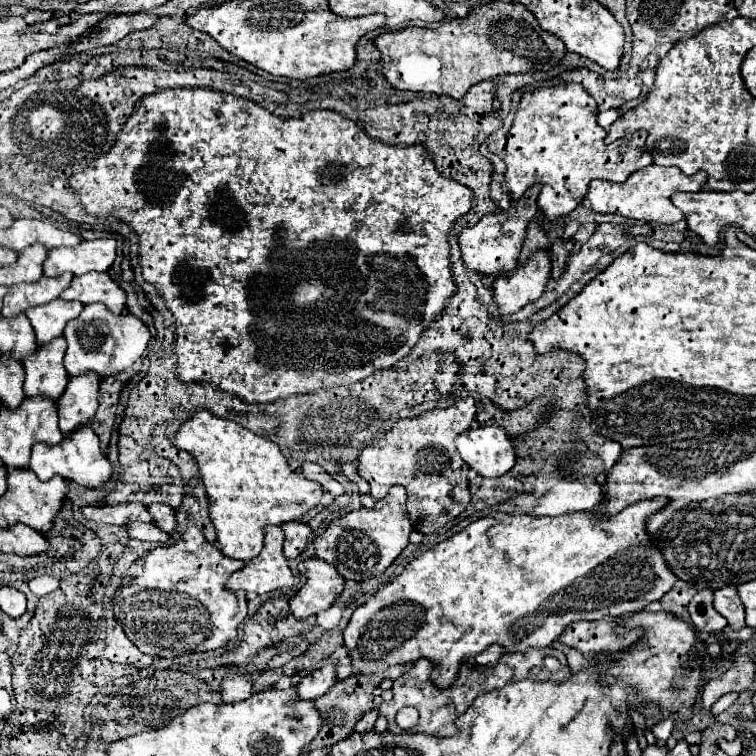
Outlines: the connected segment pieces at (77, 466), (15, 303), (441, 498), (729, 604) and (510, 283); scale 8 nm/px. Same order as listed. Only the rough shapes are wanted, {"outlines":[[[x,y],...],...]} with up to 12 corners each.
{"outlines":[[[94,430],[34,444],[28,468],[98,488],[112,476]],[[72,274],[42,276],[36,284],[14,284],[4,296],[2,316],[58,298]],[[474,398],[400,418],[358,456],[370,496],[406,488],[434,530],[468,502],[454,438]],[[736,586],[714,592],[714,608],[732,630],[744,628],[744,608]],[[548,250],[494,280],[500,314],[542,296],[550,280]]]}

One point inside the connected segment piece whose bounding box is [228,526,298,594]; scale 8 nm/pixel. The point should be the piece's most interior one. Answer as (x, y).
(269, 571)

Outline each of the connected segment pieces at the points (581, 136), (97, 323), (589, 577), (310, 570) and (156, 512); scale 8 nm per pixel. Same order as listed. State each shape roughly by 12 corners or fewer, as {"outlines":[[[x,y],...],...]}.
{"outlines":[[[576,82],[524,92],[492,148],[506,188],[570,214],[604,164]],[[88,304],[66,324],[66,372],[104,378],[142,356],[150,330]],[[638,500],[498,512],[414,558],[344,630],[354,674],[438,690],[676,582]],[[302,560],[306,584],[290,600],[302,620],[330,608],[344,588],[334,566]],[[150,504],[154,526],[166,534],[176,528],[174,508]]]}

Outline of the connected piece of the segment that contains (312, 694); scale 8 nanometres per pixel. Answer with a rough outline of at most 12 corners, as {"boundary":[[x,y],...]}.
{"boundary":[[334,664],[304,676],[298,700],[316,700],[336,682]]}

